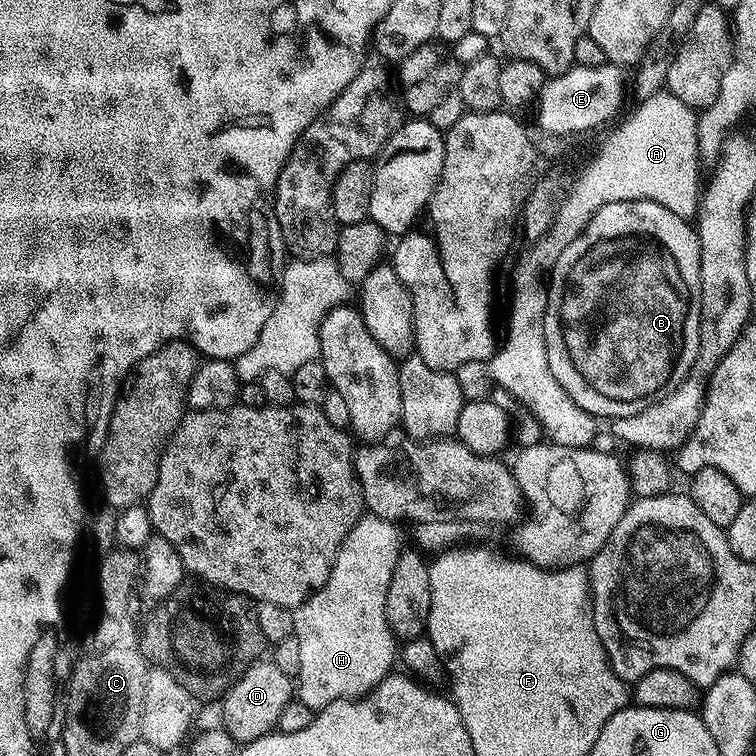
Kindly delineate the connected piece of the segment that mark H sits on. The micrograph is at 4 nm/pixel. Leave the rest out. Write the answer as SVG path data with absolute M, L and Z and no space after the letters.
M371 514L361 516L354 530L346 534L332 564L330 578L292 613L300 663L294 677L294 692L307 708L319 710L339 700L367 696L393 671L392 663L397 663L398 641L386 622L386 590L390 590L390 574L394 574L394 562L398 562L402 551L396 528L397 525L386 518Z

